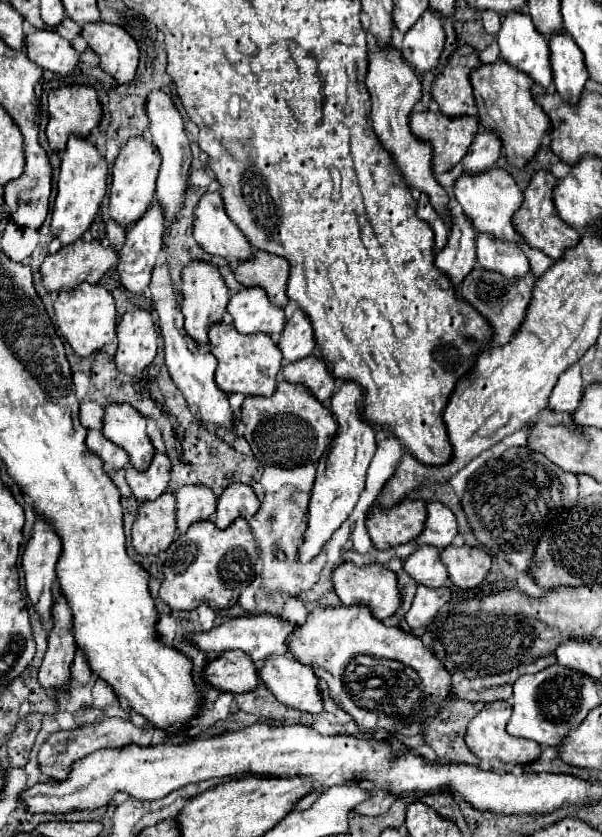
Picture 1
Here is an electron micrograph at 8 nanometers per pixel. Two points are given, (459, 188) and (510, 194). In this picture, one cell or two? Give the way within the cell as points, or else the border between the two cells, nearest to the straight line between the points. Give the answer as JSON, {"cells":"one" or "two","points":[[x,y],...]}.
{"cells":"one","points":[[483,191]]}

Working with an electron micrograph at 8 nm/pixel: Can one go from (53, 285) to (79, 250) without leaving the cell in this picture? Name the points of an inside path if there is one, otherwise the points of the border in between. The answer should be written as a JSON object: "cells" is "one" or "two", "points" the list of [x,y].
{"cells":"one","points":[[60,279],[69,272]]}

